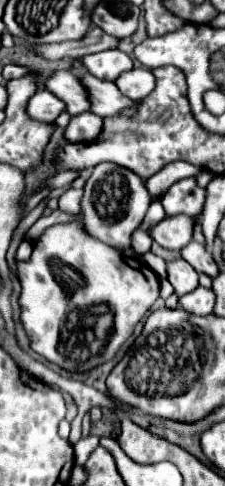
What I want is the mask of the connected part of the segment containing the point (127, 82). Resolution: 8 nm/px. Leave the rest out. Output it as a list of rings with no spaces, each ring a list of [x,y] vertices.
[[[138,67],[138,69],[130,69],[122,73],[122,77],[118,77],[114,83],[122,91],[122,95],[130,97],[132,101],[138,101],[138,99],[144,99],[154,89],[156,79],[150,69]]]

